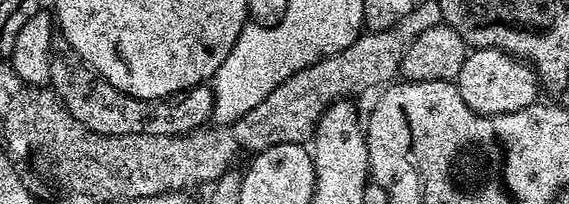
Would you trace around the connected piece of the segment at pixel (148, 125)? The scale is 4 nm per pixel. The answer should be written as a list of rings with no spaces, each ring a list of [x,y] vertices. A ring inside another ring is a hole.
[[[63,35],[52,38],[52,58],[50,59],[50,88],[56,98],[90,131],[106,135],[134,135],[141,133],[147,137],[183,137],[203,129],[212,121],[214,95],[207,84],[185,89],[183,93],[173,93],[170,97],[159,97],[153,101],[140,101],[126,95],[114,87],[105,77],[99,77],[86,62],[70,47]]]

